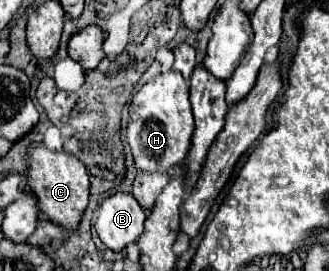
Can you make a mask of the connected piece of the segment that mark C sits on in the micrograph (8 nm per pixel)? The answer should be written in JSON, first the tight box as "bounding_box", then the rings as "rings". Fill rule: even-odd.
{"bounding_box":[28,143,90,231],"rings":[[[42,143],[28,147],[28,185],[40,199],[40,209],[54,225],[76,231],[90,199],[90,179],[86,167],[68,153],[56,153]]]}

